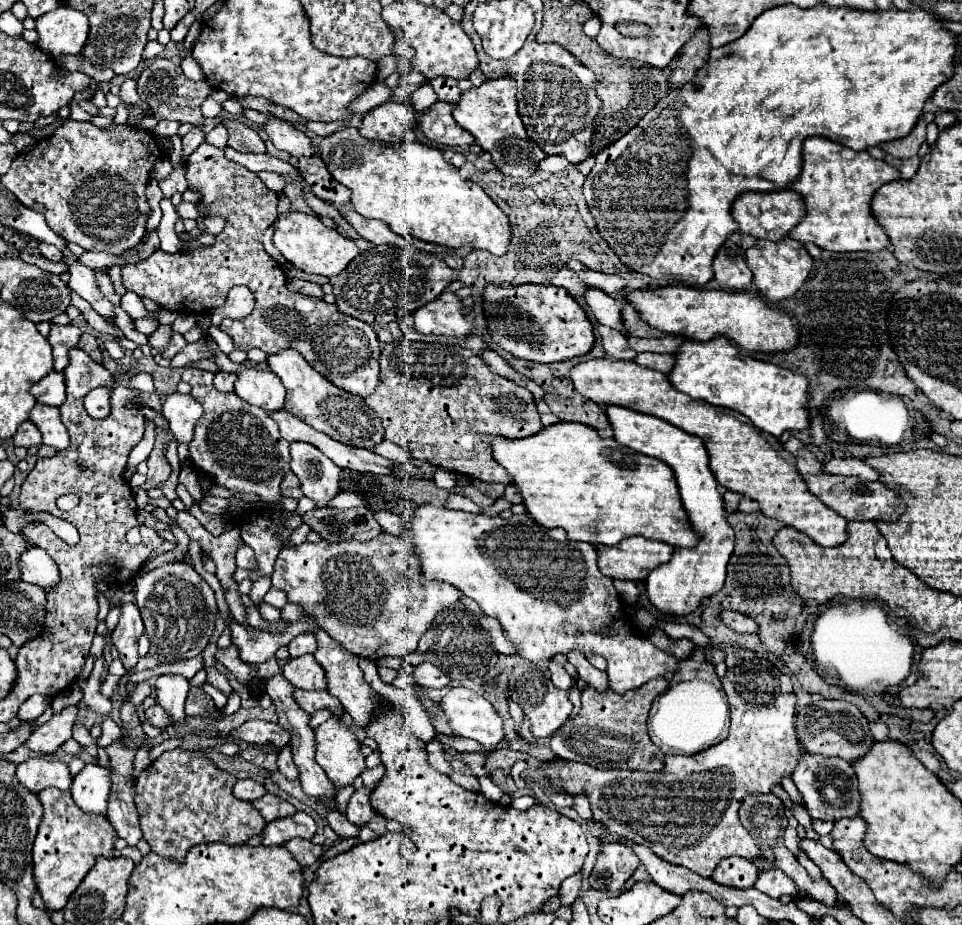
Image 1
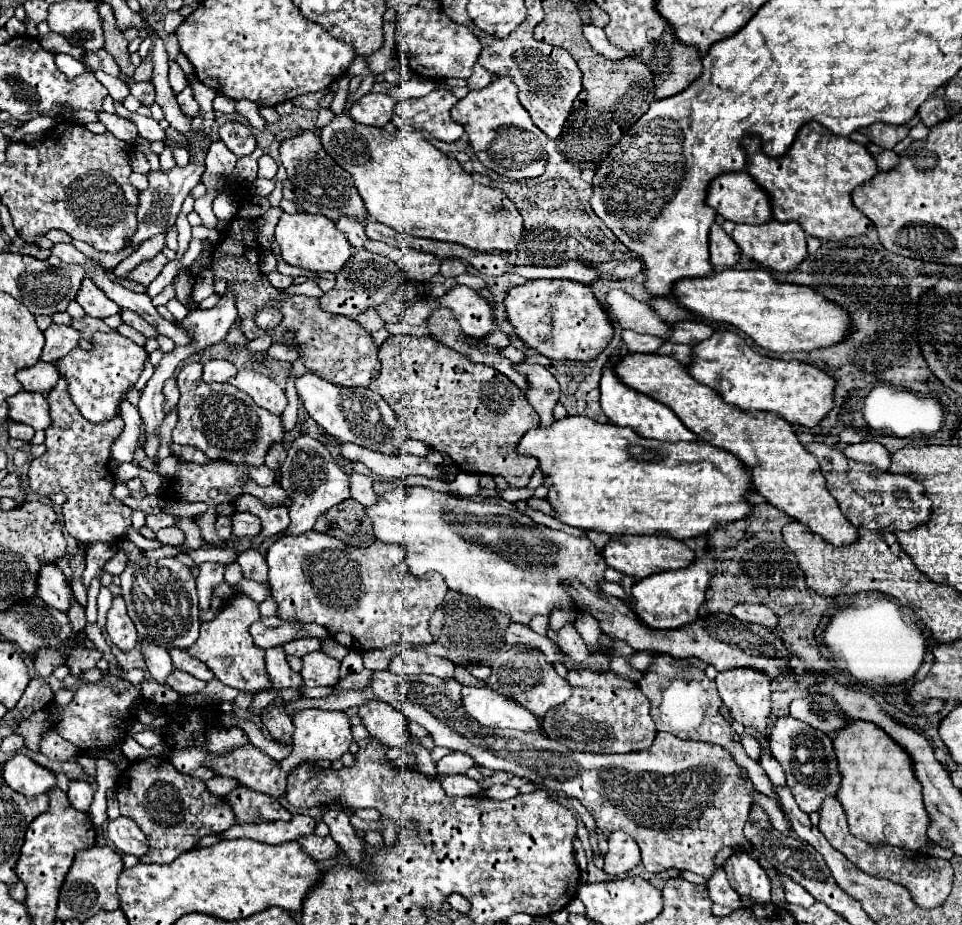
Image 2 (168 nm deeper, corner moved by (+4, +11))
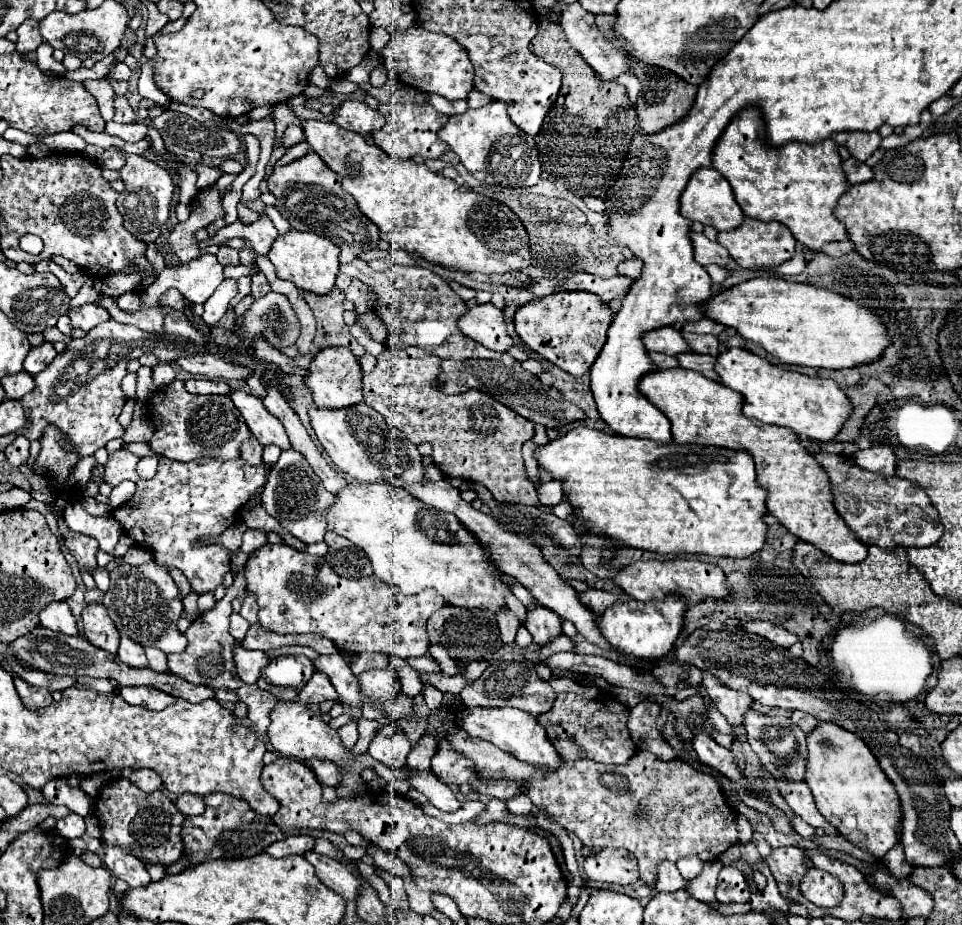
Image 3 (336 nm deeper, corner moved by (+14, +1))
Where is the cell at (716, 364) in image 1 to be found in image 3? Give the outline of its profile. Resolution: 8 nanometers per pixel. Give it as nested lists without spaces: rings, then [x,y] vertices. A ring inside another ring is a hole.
[[[731,347],[717,355],[715,373],[725,387],[743,395],[745,417],[789,427],[793,429],[793,433],[809,437],[813,441],[833,439],[851,411],[849,399],[845,397],[845,393],[841,393],[833,379],[819,379],[797,371],[781,369],[739,347]]]

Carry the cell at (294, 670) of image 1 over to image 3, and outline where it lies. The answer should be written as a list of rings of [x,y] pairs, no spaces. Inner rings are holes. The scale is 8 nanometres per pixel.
[[[315,671],[313,677],[299,689],[299,701],[305,701],[305,703],[323,703],[327,699],[339,701],[337,691],[335,691],[335,687],[331,685],[331,681],[329,681],[329,677],[325,673]]]

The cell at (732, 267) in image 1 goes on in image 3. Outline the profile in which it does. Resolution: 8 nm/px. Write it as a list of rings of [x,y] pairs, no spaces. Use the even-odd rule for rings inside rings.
[[[691,233],[691,239],[693,239],[693,249],[695,249],[695,261],[699,265],[707,267],[707,265],[715,263],[719,267],[727,267],[729,253],[725,247],[709,241],[703,233]]]

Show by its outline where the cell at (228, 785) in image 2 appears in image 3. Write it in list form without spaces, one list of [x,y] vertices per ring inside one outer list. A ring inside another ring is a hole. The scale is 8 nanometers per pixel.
[[[185,793],[181,797],[175,799],[177,809],[181,809],[181,813],[185,815],[199,815],[201,811],[205,811],[205,801],[201,795],[193,795],[193,793]]]

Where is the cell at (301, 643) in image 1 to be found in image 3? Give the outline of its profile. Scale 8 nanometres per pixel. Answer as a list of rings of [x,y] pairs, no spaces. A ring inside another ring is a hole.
[[[281,655],[275,657],[261,673],[265,681],[279,687],[301,689],[313,675],[315,667],[305,655]]]

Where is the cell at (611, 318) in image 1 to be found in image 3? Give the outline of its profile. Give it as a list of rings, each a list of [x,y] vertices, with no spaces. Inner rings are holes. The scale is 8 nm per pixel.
[[[673,327],[651,329],[651,331],[641,335],[641,341],[643,341],[647,351],[659,351],[659,353],[667,353],[667,355],[677,355],[681,351],[683,353],[689,351],[689,347],[685,345],[685,339],[681,337],[681,333],[675,331]]]

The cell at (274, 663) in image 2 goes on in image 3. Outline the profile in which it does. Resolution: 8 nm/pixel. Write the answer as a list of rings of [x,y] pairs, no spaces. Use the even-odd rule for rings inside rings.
[[[237,645],[235,649],[235,665],[237,673],[245,683],[255,683],[261,677],[261,671],[265,665],[269,665],[273,657],[269,657],[265,651],[247,651]]]

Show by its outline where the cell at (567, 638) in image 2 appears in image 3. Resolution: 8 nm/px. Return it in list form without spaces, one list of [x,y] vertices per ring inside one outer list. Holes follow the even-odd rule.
[[[541,605],[527,611],[525,627],[533,635],[533,641],[541,647],[549,645],[549,641],[555,641],[557,637],[563,635],[561,617],[557,617],[557,613],[553,613],[547,607],[541,607]]]

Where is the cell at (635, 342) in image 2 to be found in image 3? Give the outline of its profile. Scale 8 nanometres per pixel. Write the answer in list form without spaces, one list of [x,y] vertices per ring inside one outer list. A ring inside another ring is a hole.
[[[651,351],[651,353],[649,353],[649,357],[651,357],[651,361],[655,363],[655,367],[659,367],[659,369],[677,367],[677,359],[675,359],[675,357],[671,357],[671,355],[661,355],[661,353]]]

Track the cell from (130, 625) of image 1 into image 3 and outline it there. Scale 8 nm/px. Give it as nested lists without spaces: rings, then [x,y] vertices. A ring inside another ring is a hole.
[[[89,603],[83,609],[83,625],[85,625],[85,637],[93,645],[97,645],[97,647],[101,647],[101,649],[105,649],[113,655],[117,653],[117,649],[119,649],[119,631],[113,625],[113,621],[109,619],[105,605]]]

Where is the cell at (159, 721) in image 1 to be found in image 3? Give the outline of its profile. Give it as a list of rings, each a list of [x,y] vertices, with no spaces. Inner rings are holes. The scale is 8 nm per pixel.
[[[123,687],[119,691],[119,695],[129,705],[143,705],[143,707],[153,709],[153,711],[161,711],[175,701],[173,695],[167,695],[167,693],[153,689],[153,687]]]

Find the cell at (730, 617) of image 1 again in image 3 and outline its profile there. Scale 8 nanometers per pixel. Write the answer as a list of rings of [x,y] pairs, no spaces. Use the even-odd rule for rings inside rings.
[[[751,619],[751,621],[737,621],[739,627],[743,627],[745,631],[749,633],[757,633],[765,639],[769,639],[773,645],[777,647],[789,647],[793,643],[797,643],[797,637],[793,633],[789,633],[787,629],[781,629],[769,621],[757,621],[757,619]]]

